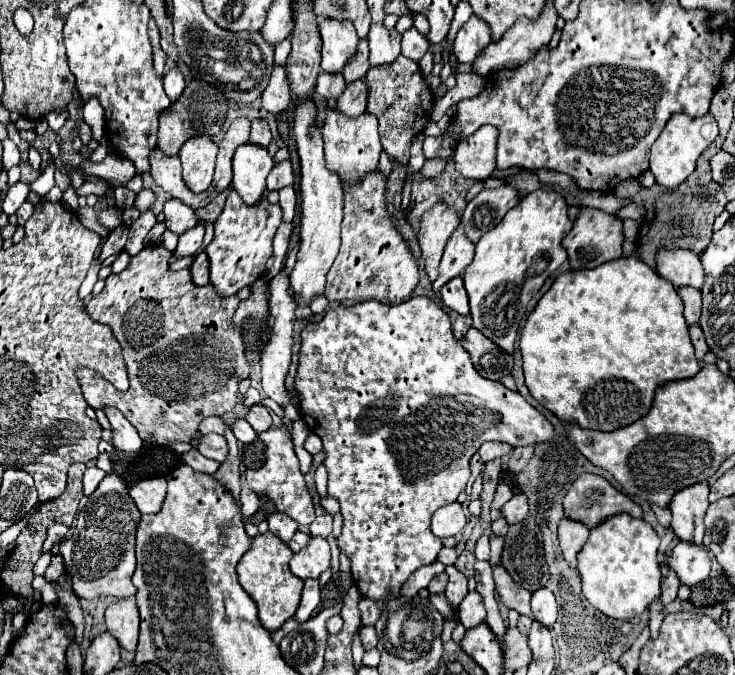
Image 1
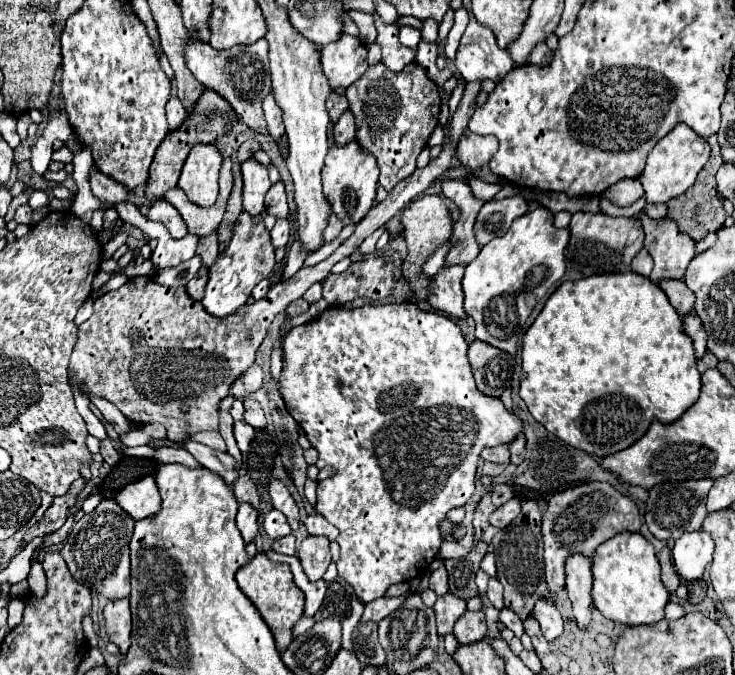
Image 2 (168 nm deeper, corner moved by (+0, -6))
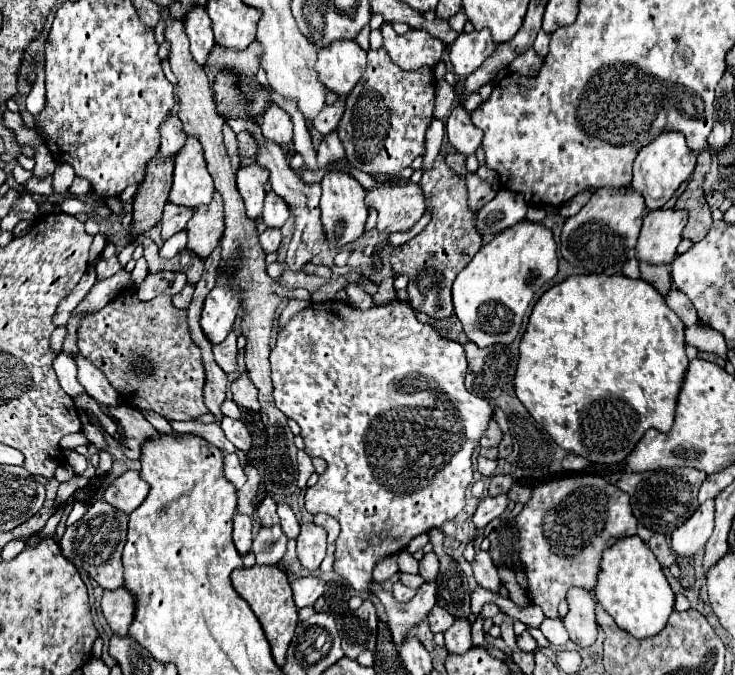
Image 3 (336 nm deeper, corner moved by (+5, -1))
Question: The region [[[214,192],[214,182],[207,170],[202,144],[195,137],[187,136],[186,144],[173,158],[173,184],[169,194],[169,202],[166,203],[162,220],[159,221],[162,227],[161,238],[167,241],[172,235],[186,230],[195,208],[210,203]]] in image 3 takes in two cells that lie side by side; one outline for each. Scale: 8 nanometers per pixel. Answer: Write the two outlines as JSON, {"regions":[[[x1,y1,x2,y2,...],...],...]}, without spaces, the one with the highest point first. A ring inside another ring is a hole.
{"regions":[[[187,136,186,144,173,158,173,184,169,203,195,209,212,201,215,187,207,170,202,144]],[[166,203,163,209,161,225,161,238,164,241,170,239,172,235,186,230,186,226,190,219,193,217,195,209,187,208,184,206,173,205,173,203]]]}

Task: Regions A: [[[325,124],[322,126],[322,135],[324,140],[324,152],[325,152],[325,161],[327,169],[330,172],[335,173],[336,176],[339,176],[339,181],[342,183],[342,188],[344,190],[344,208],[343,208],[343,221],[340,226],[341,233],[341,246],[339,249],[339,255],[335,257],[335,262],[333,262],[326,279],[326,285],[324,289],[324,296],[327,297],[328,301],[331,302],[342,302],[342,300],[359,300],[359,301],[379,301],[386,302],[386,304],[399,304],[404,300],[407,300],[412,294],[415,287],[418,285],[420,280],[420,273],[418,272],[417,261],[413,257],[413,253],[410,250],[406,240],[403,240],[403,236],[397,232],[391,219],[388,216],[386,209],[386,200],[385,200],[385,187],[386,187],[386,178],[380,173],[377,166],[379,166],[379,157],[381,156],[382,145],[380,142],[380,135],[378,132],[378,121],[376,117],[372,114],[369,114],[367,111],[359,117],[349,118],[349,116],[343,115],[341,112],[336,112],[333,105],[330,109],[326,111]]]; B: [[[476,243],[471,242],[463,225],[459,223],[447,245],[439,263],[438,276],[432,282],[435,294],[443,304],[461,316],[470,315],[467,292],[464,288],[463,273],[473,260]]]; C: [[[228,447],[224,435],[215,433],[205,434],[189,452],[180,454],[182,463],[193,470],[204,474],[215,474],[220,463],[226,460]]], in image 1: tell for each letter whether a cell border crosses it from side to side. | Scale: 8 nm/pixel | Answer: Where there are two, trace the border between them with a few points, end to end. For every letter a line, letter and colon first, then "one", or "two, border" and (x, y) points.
A: two, border (378, 169), (372, 171), (353, 186), (342, 183)
B: two, border (461, 275), (452, 276), (438, 290), (438, 294)
C: two, border (196, 446), (203, 455), (219, 463)

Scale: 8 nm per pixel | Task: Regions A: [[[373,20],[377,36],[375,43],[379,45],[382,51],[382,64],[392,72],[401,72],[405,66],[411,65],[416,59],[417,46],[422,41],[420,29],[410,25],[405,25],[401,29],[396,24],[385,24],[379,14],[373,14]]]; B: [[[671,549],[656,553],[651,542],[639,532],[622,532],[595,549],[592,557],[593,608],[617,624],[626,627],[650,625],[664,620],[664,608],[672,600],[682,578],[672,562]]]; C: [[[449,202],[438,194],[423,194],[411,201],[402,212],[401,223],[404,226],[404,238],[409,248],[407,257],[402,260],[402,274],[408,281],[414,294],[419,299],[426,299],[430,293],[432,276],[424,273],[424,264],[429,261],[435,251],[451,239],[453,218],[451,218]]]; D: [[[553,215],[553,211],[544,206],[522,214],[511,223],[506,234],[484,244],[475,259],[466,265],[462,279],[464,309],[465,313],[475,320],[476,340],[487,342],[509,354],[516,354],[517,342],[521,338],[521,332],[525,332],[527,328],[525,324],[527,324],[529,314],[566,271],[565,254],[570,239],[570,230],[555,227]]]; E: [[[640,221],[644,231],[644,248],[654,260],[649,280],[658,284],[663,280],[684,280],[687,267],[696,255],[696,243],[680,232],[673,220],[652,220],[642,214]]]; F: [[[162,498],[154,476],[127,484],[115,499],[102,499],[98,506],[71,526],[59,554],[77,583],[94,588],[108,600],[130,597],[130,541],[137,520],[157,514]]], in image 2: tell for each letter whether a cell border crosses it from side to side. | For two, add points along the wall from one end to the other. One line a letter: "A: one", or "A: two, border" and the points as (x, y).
A: two, border (400, 29), (399, 40), (414, 51)
B: two, border (656, 553), (660, 579), (665, 589), (672, 596)
C: one
D: one
E: one
F: two, border (113, 499), (124, 510), (136, 520)

